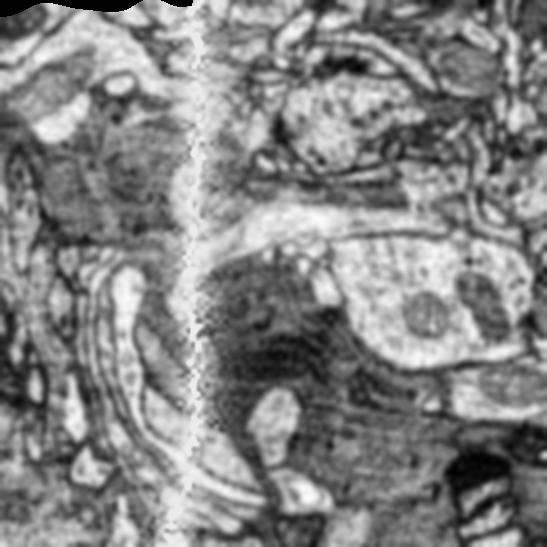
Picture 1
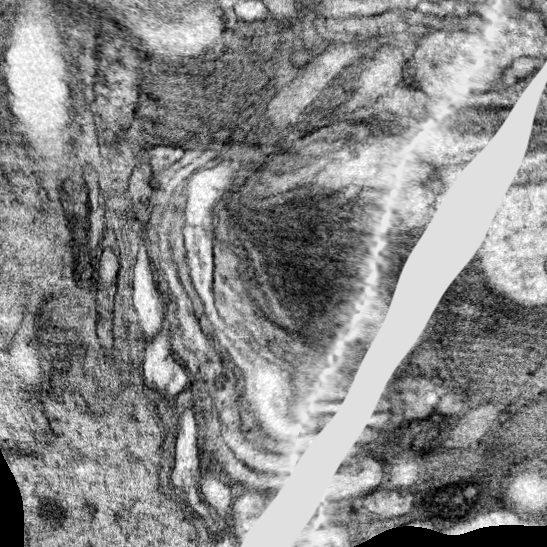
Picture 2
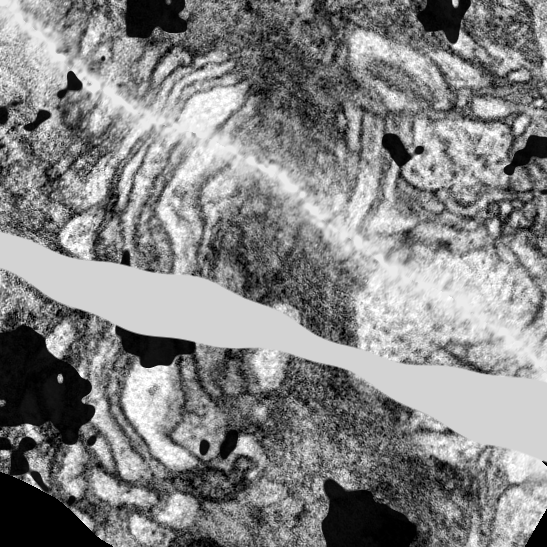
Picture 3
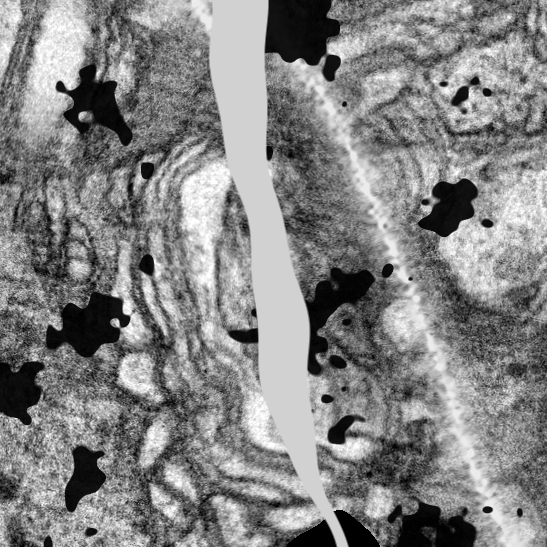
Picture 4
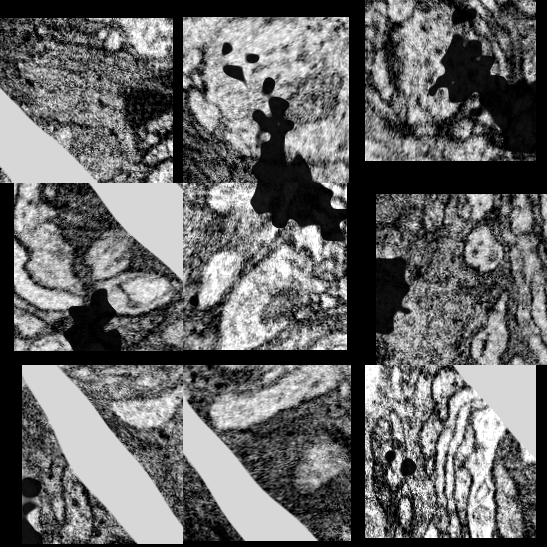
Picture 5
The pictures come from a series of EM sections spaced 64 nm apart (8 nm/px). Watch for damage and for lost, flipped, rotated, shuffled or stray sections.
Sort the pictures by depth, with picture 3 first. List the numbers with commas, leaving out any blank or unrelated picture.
3, 4, 2, 1, 5

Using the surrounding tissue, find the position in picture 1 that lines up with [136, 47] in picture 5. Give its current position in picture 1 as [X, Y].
[454, 416]

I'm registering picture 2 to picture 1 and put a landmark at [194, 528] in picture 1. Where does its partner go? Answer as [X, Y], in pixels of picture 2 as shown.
[259, 491]

